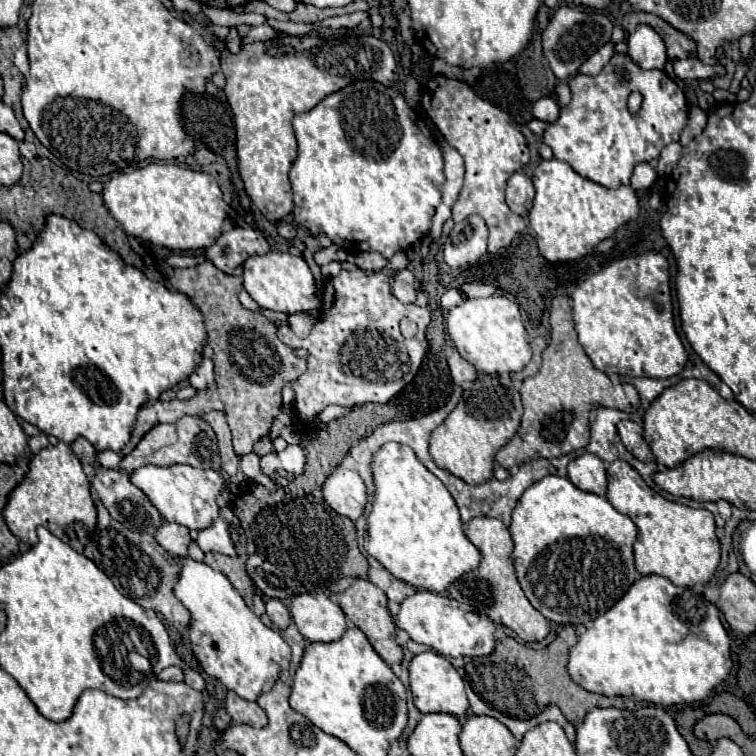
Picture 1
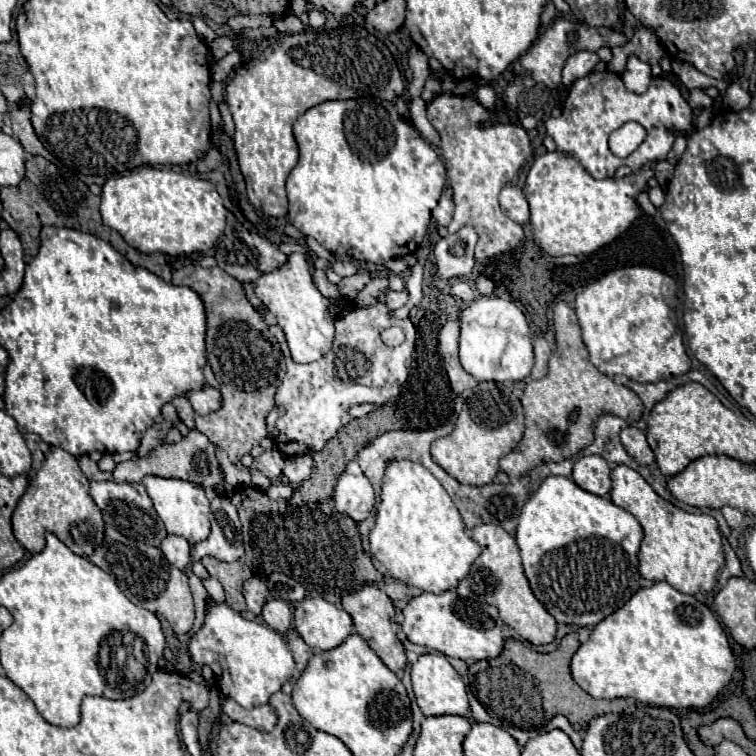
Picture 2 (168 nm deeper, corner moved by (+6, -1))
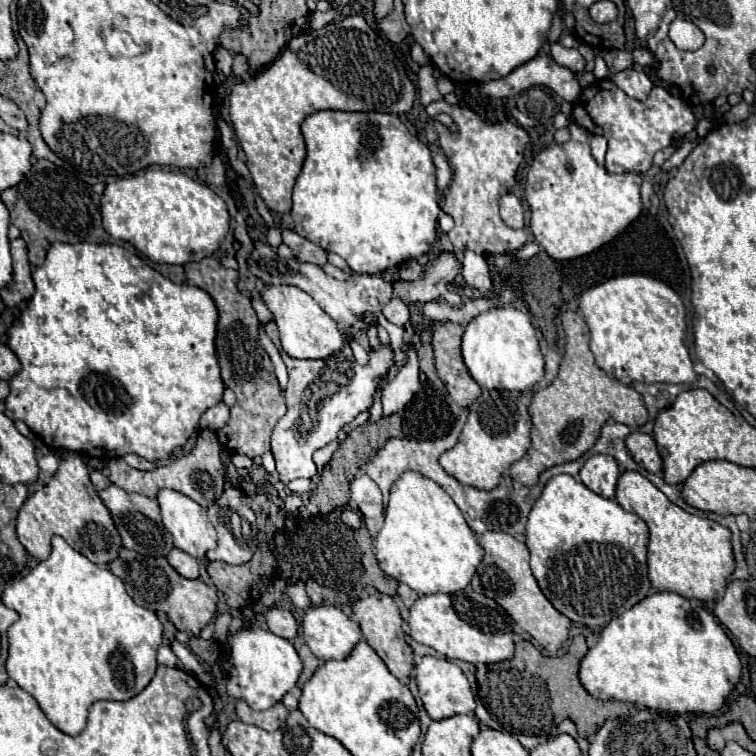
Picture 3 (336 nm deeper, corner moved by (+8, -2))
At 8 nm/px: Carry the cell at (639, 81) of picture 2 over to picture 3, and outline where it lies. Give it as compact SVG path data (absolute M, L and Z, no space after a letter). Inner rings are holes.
M628 68L628 70L622 70L620 74L614 74L612 80L628 96L632 96L636 100L644 100L648 96L648 90L652 88L652 80L644 72L636 72L634 68Z

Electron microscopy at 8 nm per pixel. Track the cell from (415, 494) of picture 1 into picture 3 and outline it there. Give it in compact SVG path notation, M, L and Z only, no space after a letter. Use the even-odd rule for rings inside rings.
M406 470L392 484L384 526L376 534L374 546L384 574L408 584L420 596L464 590L484 556L484 550L476 542L476 534L468 528L454 500L434 480L412 470Z

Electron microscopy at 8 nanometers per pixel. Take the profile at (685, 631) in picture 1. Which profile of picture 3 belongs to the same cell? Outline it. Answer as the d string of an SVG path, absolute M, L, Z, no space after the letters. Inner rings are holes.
M656 592L646 596L622 616L604 626L596 646L580 662L580 682L584 690L598 700L622 700L664 712L706 712L722 708L724 698L740 680L742 666L734 644L716 622L716 616L704 608L694 608L690 600L676 592Z

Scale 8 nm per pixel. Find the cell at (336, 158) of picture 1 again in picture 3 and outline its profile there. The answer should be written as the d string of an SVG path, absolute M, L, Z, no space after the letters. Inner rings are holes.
M320 110L310 114L304 122L302 122L302 136L306 142L306 160L302 166L300 176L296 178L294 184L294 194L292 194L292 220L294 220L294 230L314 242L316 246L324 248L326 252L334 252L338 256L342 256L348 266L358 272L358 274L376 274L376 272L384 272L390 266L400 266L404 262L404 258L420 258L422 254L426 254L430 250L430 246L434 244L438 232L436 232L436 220L438 220L438 196L436 196L436 168L432 162L432 152L428 150L428 146L418 140L416 136L412 136L408 132L408 128L400 122L400 118L396 114L386 114L386 112L344 112L344 110Z

